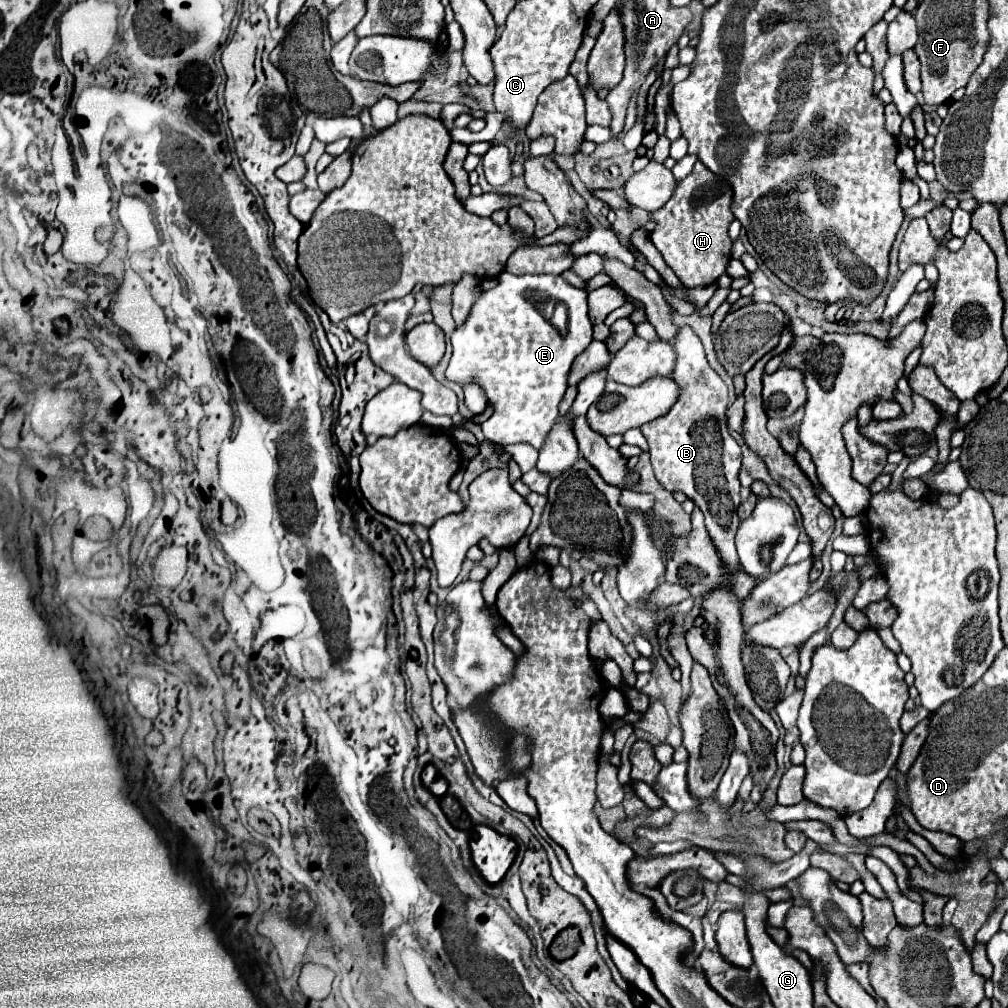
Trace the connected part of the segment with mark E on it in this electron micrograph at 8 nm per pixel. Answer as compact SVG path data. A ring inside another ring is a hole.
M503 272L499 276L499 284L487 292L481 294L481 298L475 300L473 310L463 326L457 326L457 330L451 334L453 344L453 356L449 362L449 368L445 370L445 376L453 382L465 384L465 382L479 382L489 404L495 408L493 416L483 422L483 434L489 442L507 446L517 442L529 442L537 450L541 448L545 434L551 430L559 416L559 402L567 390L567 374L573 364L573 360L589 346L593 340L593 324L587 316L587 292L579 290L571 284L567 284L561 276L553 274L525 274L515 276L509 272ZM553 304L565 304L569 312L569 324L567 330L557 330L551 320L545 314L545 306Z

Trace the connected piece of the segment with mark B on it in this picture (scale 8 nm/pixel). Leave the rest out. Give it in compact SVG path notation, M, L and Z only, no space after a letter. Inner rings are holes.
M679 326L679 338L671 342L677 362L673 370L675 382L681 386L677 404L665 414L647 422L641 432L649 442L651 464L657 480L669 490L685 492L705 514L705 526L719 548L719 554L729 570L735 568L735 530L739 526L739 468L741 468L741 446L733 440L727 430L727 386L709 368L703 344L689 326Z

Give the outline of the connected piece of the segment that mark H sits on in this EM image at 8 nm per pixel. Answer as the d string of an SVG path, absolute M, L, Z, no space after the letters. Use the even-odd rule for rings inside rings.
M697 162L693 172L677 184L671 200L653 212L657 228L651 232L651 242L683 286L709 286L725 272L727 262L731 260L731 238L727 236L727 228L735 220L731 198L733 194L727 180L711 174L703 162Z

